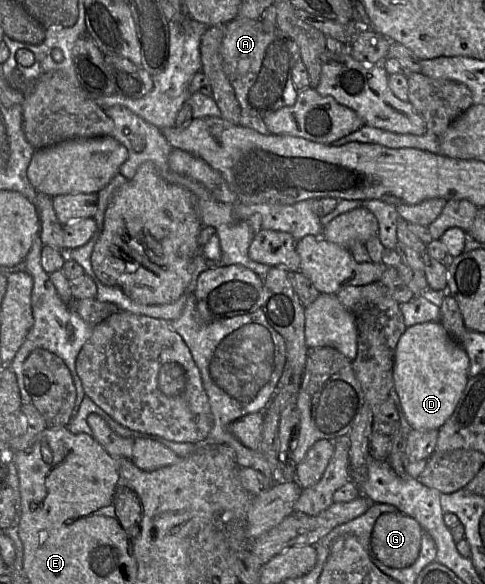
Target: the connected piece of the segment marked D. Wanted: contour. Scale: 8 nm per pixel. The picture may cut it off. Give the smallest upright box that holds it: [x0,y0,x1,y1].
[394,322,469,430]

